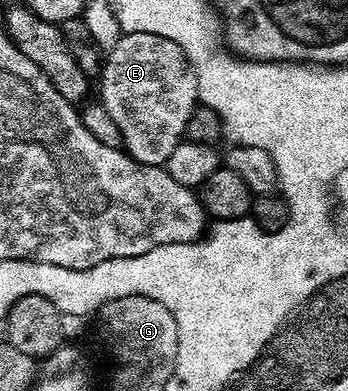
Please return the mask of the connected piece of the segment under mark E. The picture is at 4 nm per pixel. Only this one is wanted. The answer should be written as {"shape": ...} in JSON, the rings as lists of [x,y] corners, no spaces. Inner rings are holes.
{"shape":[[[124,32],[117,45],[110,48],[108,55],[100,70],[99,101],[117,125],[127,154],[141,164],[164,166],[173,149],[184,138],[188,120],[198,104],[195,70],[175,41],[153,33]]]}

